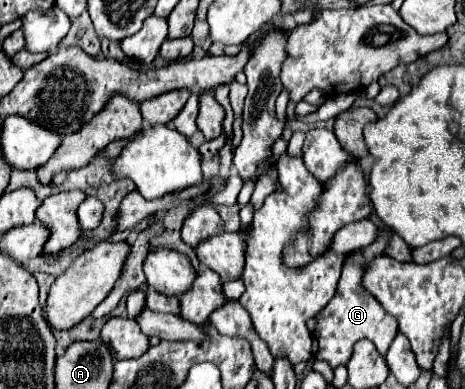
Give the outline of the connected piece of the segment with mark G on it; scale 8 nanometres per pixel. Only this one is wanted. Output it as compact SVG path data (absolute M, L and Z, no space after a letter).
M371 212L369 220L373 224L377 224L377 228L379 228L379 236L377 236L375 244L371 244L363 250L355 250L355 252L347 254L337 292L331 298L331 302L327 304L327 308L317 314L317 330L313 332L313 358L329 362L333 368L339 366L339 364L347 364L347 360L351 358L351 352L353 352L353 344L357 340L369 338L375 344L375 348L381 354L385 354L389 350L393 338L397 336L397 320L391 314L387 314L383 310L383 306L375 300L375 296L371 296L361 284L365 266L373 258L385 254L385 248L391 240L391 230L379 220L379 216L375 216L375 212Z

